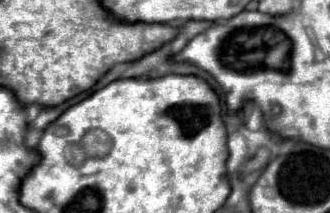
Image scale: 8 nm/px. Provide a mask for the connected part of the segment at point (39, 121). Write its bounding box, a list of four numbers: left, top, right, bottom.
[27,101,67,129]

